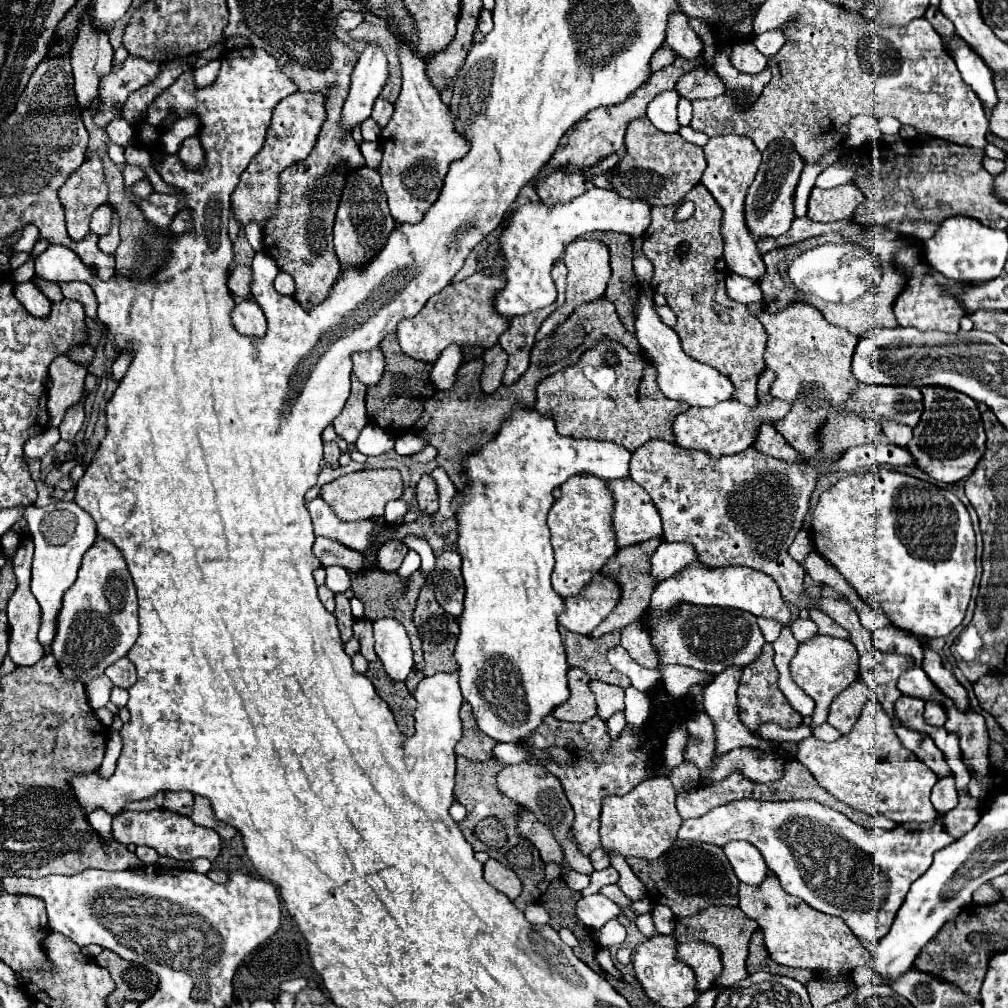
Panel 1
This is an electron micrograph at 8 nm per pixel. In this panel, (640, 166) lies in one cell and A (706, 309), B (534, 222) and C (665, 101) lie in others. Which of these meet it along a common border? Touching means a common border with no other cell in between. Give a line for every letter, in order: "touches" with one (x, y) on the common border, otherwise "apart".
A: touches (665, 205)
B: touches (632, 198)
C: touches (658, 128)

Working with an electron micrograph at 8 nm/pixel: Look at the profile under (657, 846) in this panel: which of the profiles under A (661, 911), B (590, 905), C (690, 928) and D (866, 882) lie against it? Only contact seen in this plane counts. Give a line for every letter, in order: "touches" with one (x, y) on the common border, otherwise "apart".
A: apart
B: apart
C: apart
D: touches (678, 829)

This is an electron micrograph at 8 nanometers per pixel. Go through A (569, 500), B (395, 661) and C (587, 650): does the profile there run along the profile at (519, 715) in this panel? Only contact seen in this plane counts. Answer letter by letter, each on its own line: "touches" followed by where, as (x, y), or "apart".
A: touches (553, 551)
B: apart
C: touches (564, 646)

